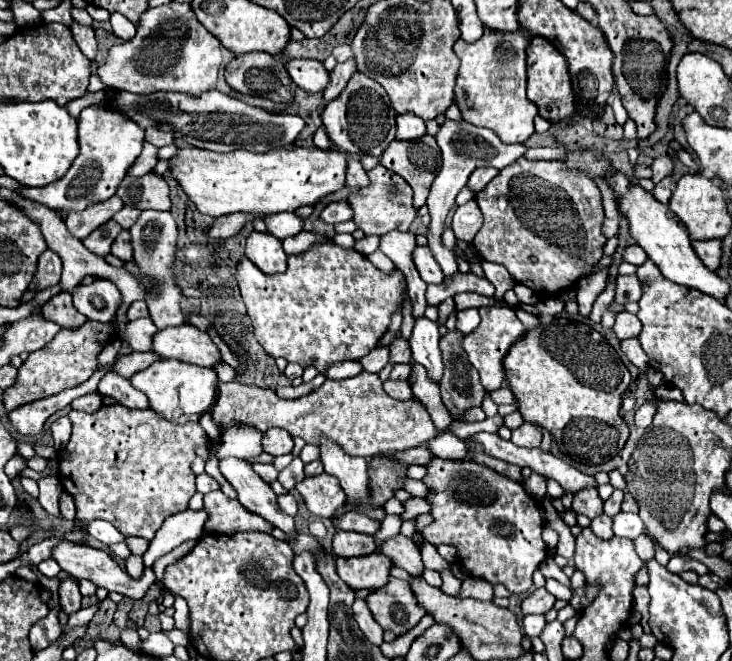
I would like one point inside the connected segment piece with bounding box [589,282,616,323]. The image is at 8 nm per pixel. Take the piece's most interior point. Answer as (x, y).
(606, 296)

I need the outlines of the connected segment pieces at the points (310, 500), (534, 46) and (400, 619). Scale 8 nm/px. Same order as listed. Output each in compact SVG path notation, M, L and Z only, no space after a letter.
M326 473L318 477L306 477L296 485L296 489L312 515L330 519L344 505L344 493L338 479Z
M532 37L528 53L528 99L538 107L538 113L548 121L570 121L576 113L576 95L568 73L566 57L546 39Z
M390 577L384 587L372 591L366 597L366 603L380 627L392 633L410 631L426 615L424 609L416 605L408 581L394 577Z

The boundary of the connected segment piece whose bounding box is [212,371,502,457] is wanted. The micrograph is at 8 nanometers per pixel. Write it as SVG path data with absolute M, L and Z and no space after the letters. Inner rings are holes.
M362 371L360 375L348 379L328 379L312 393L292 401L280 399L270 389L250 387L236 381L220 383L218 397L212 407L212 417L222 429L226 429L232 421L242 421L246 425L258 427L262 433L270 427L280 427L286 429L292 437L302 437L306 443L312 445L320 445L320 439L328 437L330 441L340 445L346 455L352 457L374 457L382 453L418 447L444 433L454 433L458 439L466 439L470 437L470 433L496 433L502 427L502 417L496 415L484 419L482 423L450 423L444 431L438 433L428 409L418 399L398 401L388 397L382 389L382 379L376 373L368 371Z

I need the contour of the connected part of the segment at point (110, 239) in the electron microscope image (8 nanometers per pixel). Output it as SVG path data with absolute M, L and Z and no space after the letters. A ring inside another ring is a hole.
M108 221L104 225L100 225L94 233L90 233L82 243L86 249L90 249L92 253L104 257L110 253L110 245L114 243L116 235L122 231L122 227L116 221Z

